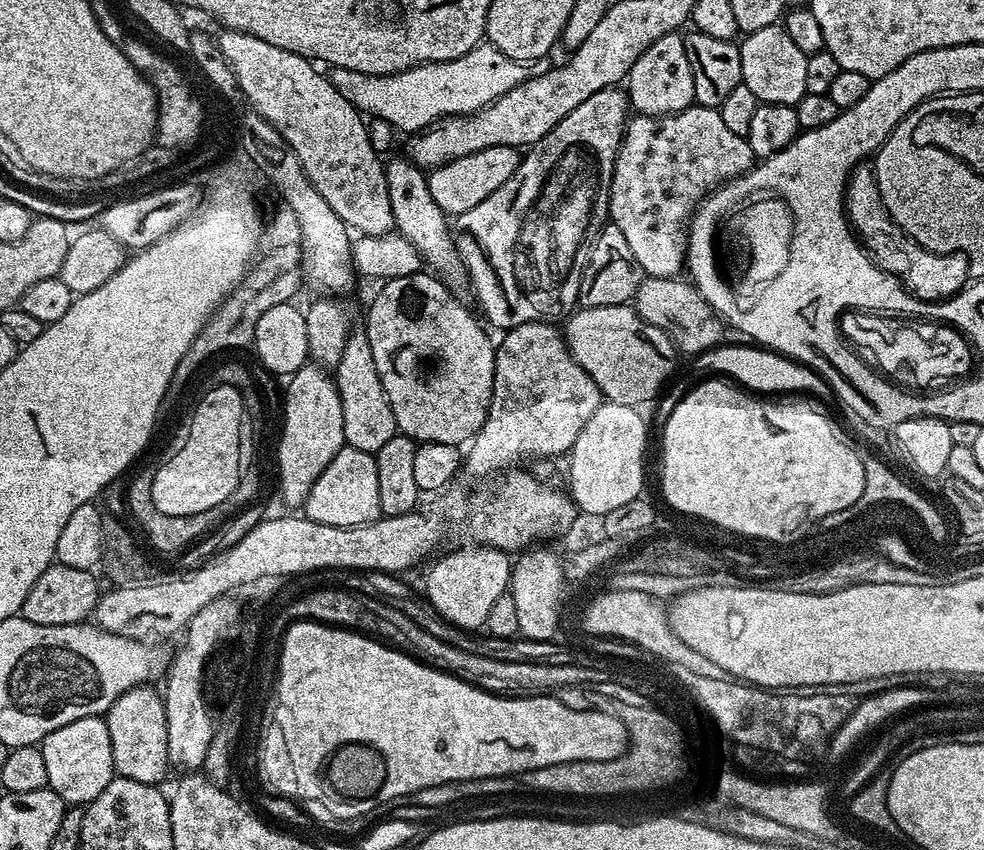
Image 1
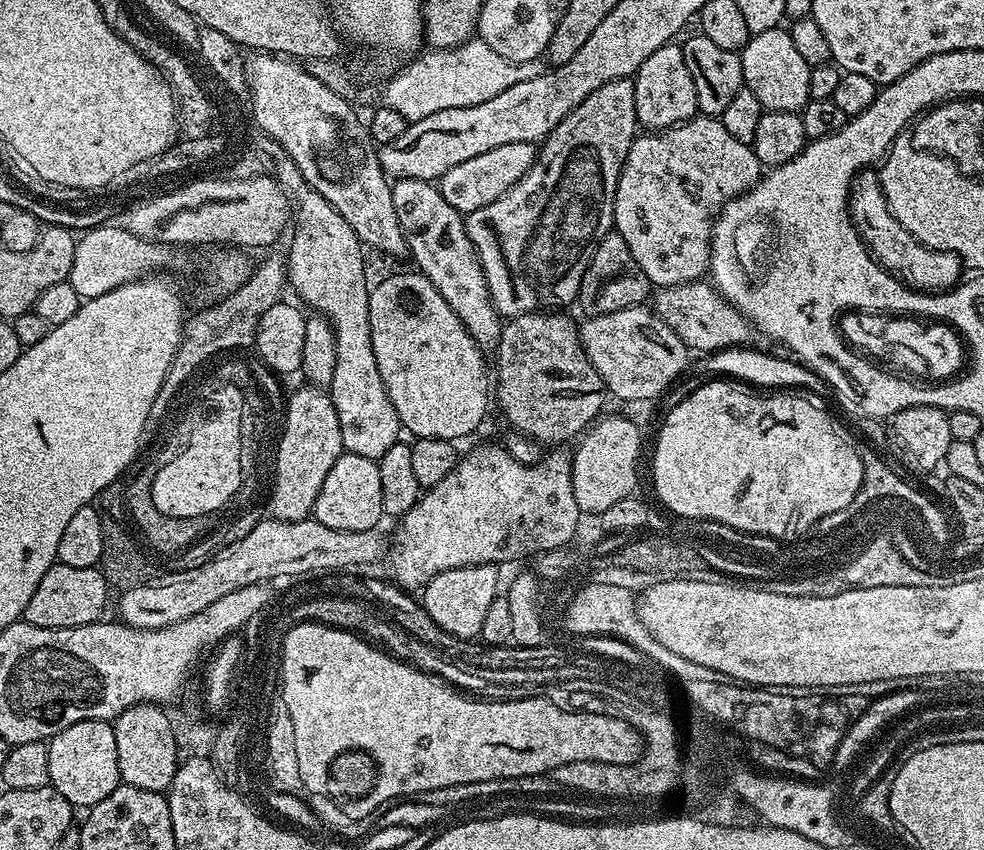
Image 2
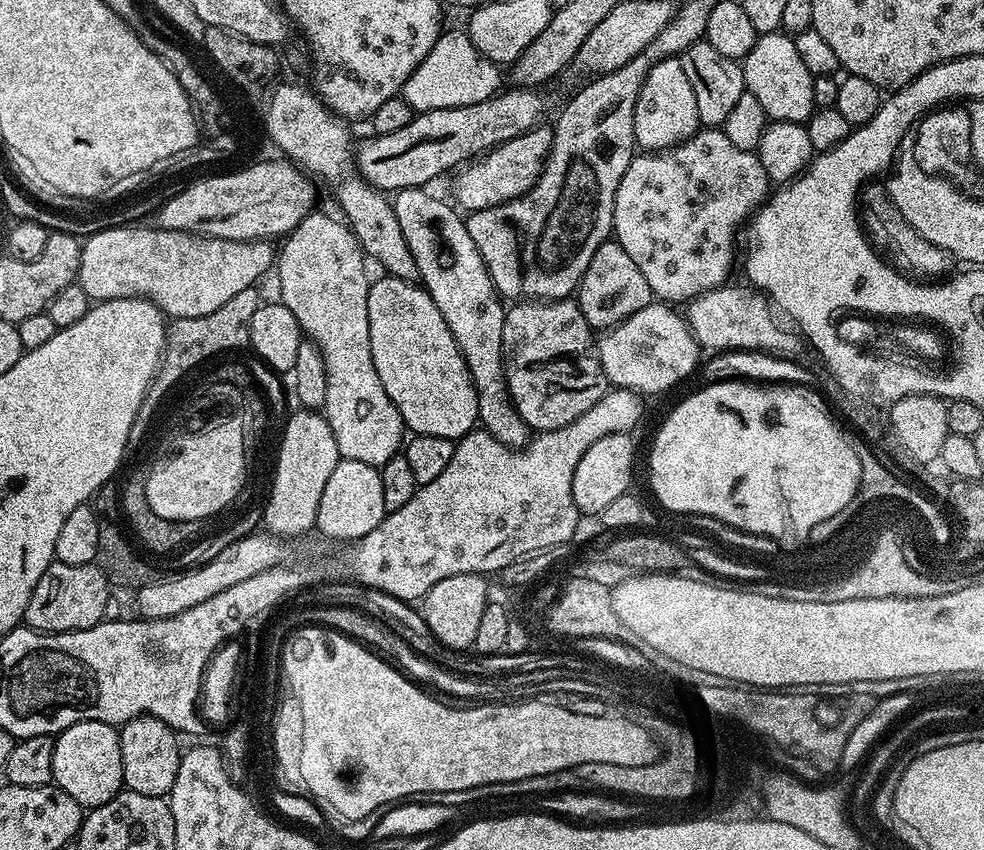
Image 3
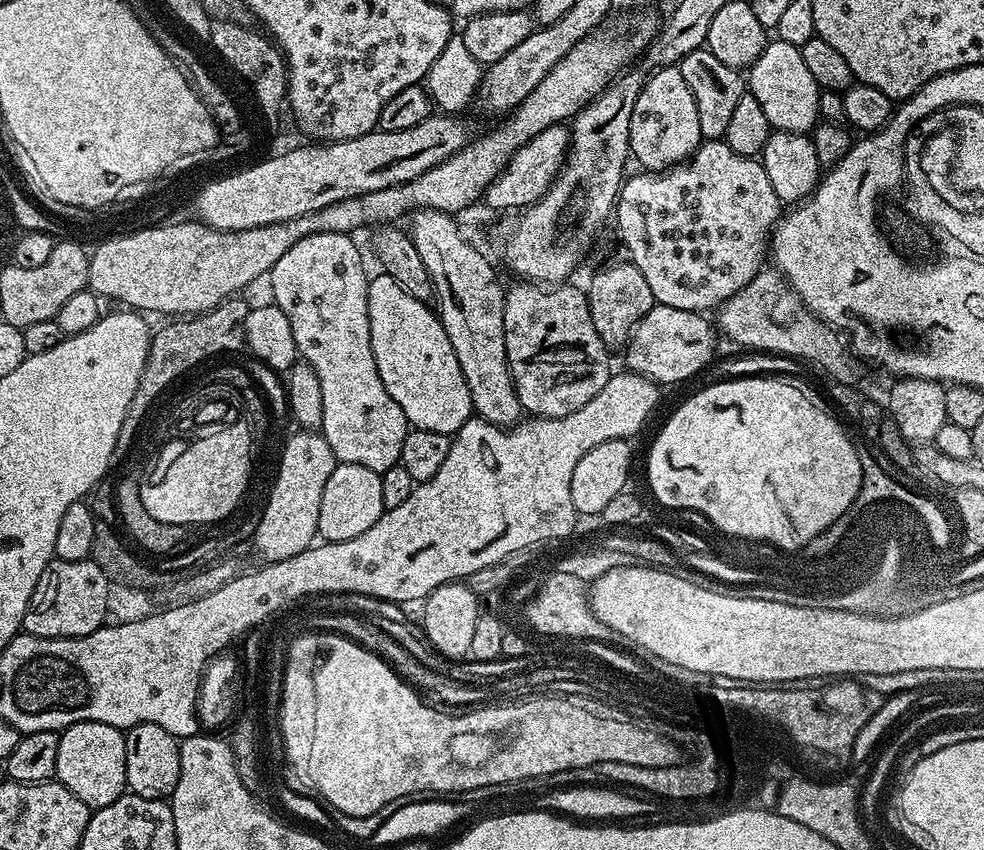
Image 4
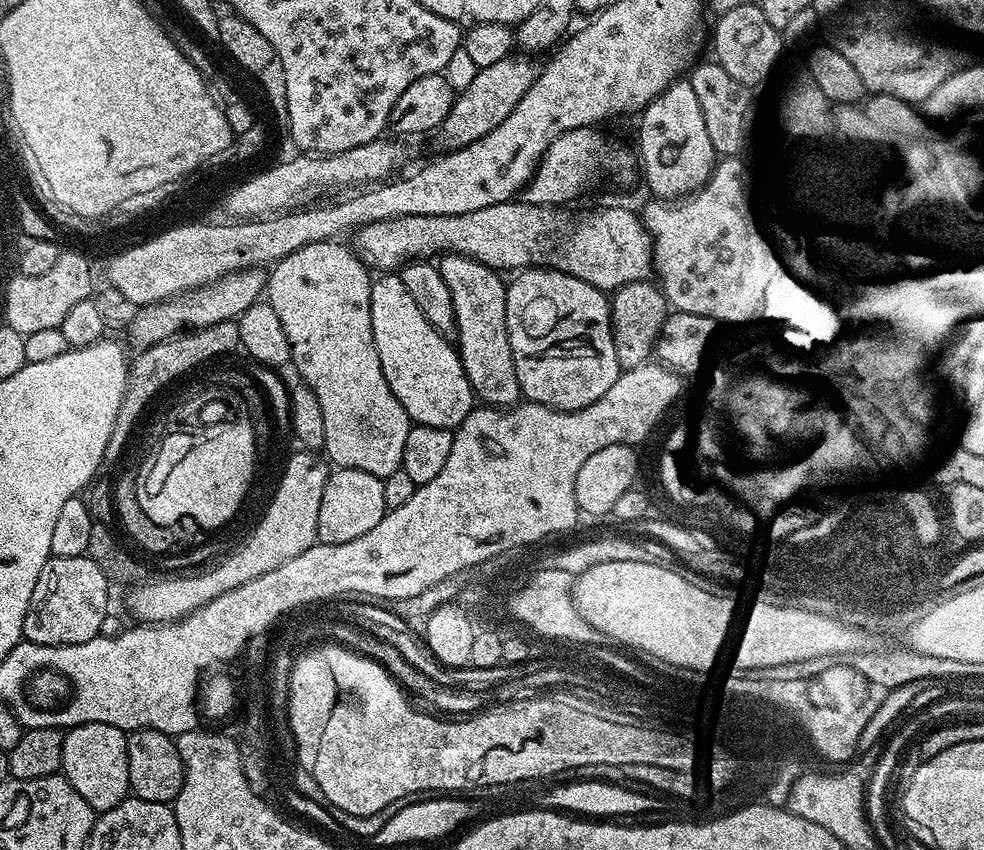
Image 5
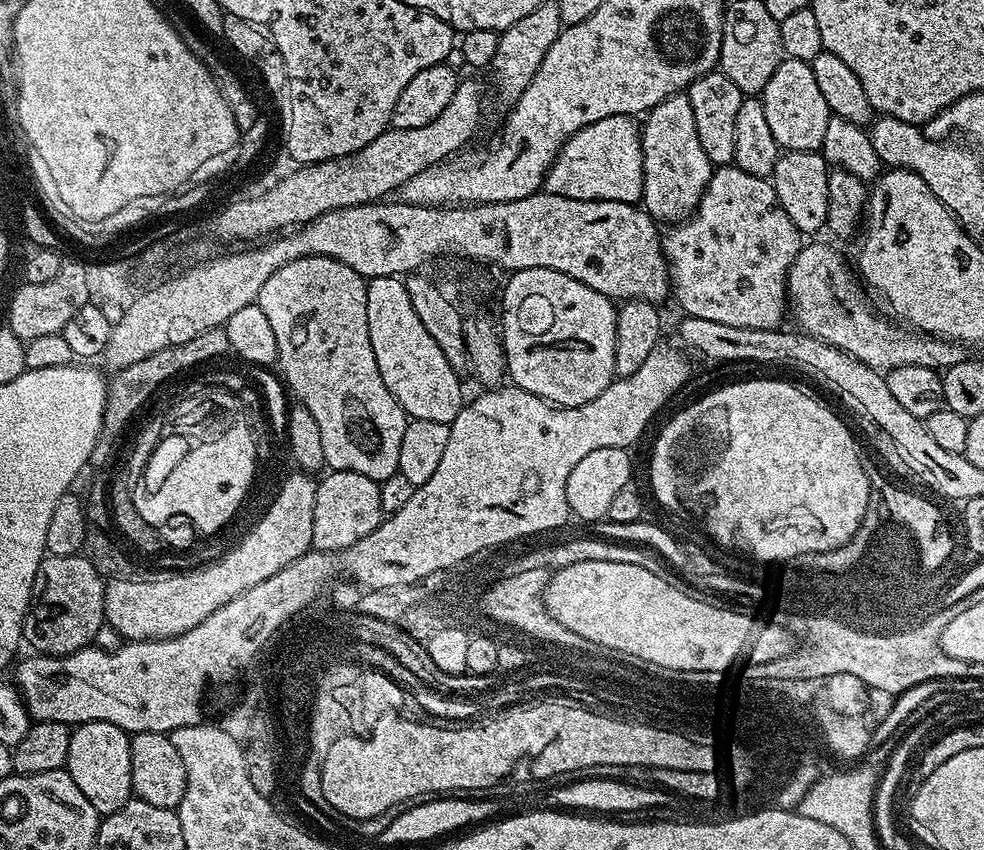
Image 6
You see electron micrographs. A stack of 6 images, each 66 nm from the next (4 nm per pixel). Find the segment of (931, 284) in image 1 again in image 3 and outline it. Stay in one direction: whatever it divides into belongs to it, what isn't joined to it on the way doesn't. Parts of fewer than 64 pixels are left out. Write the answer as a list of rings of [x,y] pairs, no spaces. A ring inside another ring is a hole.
[[[869,182],[860,189],[858,197],[858,215],[862,221],[862,227],[872,245],[897,272],[917,281],[936,282],[947,277],[953,271],[953,249],[934,246],[902,214],[898,214],[898,206],[888,196],[887,187],[880,182]]]

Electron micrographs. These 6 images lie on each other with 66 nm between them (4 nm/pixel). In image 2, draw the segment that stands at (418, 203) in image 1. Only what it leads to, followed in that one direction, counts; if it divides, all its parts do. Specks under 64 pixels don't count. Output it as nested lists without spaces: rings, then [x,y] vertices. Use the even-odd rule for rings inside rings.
[[[395,179],[391,198],[411,259],[414,258],[416,262],[415,267],[434,283],[435,289],[446,299],[458,318],[462,319],[462,324],[481,351],[495,351],[499,347],[504,324],[490,298],[481,262],[465,233],[463,215],[442,198],[437,185],[427,180]]]

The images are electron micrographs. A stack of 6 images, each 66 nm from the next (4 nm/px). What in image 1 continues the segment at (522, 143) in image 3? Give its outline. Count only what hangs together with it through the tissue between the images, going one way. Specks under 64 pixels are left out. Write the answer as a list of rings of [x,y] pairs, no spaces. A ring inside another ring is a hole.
[[[494,146],[478,150],[478,154],[466,154],[466,158],[454,158],[427,173],[430,196],[448,218],[460,216],[466,210],[474,210],[478,202],[490,198],[490,194],[514,174],[521,159],[521,153],[510,146]]]

